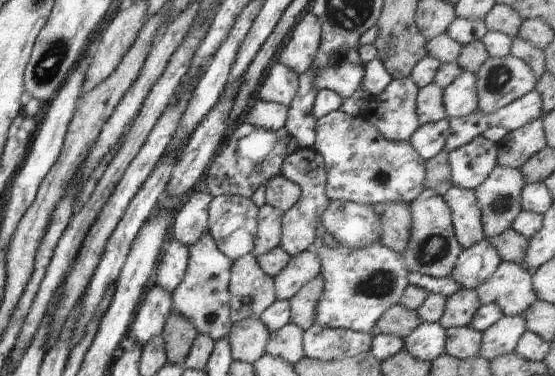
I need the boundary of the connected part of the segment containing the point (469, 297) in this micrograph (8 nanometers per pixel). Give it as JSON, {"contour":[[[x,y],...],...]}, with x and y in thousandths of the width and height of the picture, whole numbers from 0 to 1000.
{"contour":[[[832,763],[827,777],[805,793],[800,838],[791,862],[800,875],[849,867],[867,814],[856,771]]]}

